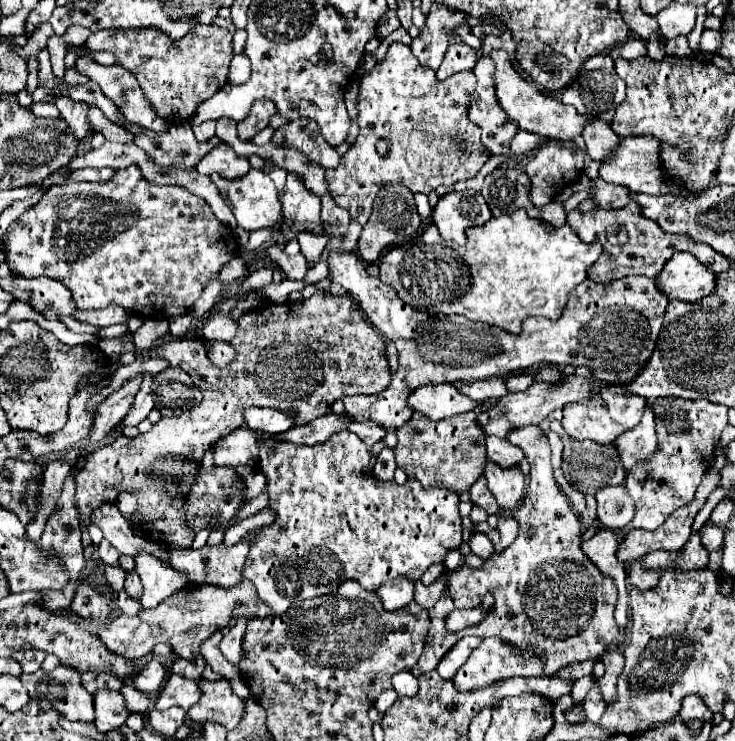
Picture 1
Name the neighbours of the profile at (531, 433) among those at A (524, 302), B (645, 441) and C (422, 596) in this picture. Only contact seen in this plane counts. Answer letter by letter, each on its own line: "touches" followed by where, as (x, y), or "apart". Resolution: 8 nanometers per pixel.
A: apart
B: apart
C: touches (448, 580)

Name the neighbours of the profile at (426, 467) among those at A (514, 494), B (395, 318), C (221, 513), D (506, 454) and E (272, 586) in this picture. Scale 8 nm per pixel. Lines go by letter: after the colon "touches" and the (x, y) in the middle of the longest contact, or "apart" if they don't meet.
A: touches (482, 469)
B: touches (405, 421)
C: apart
D: touches (485, 447)
E: touches (434, 485)

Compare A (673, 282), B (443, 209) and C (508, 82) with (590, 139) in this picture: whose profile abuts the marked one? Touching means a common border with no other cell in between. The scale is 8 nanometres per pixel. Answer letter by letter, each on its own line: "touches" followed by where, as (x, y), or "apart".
A: apart
B: apart
C: touches (586, 126)

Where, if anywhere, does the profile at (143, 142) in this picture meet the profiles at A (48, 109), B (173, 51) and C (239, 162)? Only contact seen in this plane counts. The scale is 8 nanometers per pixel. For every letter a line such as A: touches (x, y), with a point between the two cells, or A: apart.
A: apart
B: touches (179, 123)
C: touches (206, 154)

